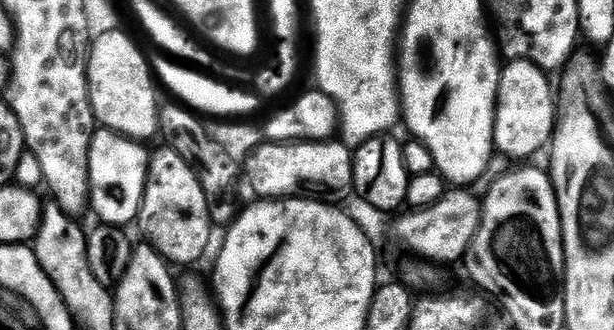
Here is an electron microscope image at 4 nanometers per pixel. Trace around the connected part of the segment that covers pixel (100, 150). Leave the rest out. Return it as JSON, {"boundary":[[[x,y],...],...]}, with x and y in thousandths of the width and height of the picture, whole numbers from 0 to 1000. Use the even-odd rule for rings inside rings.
{"boundary":[[[164,385],[153,400],[145,461],[145,603],[166,685],[205,688],[228,661],[246,473],[236,448],[231,430],[181,391]]]}

